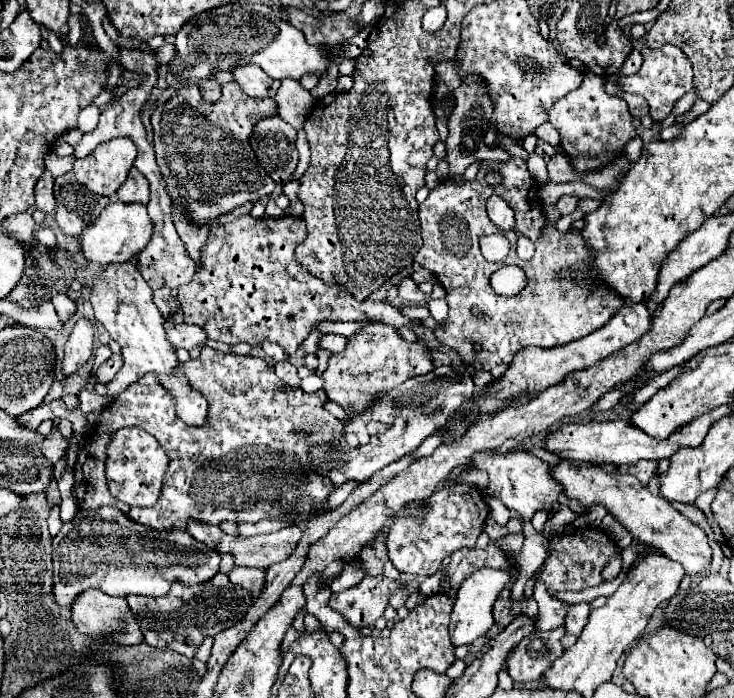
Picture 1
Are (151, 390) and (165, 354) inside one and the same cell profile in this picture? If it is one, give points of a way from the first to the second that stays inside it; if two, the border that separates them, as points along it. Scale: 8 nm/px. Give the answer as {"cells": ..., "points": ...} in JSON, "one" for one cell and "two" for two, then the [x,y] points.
{"cells":"two","points":[[124,391],[130,384],[134,384],[142,376],[152,373],[158,377],[159,383],[166,390],[170,391],[174,399],[174,407]]}

